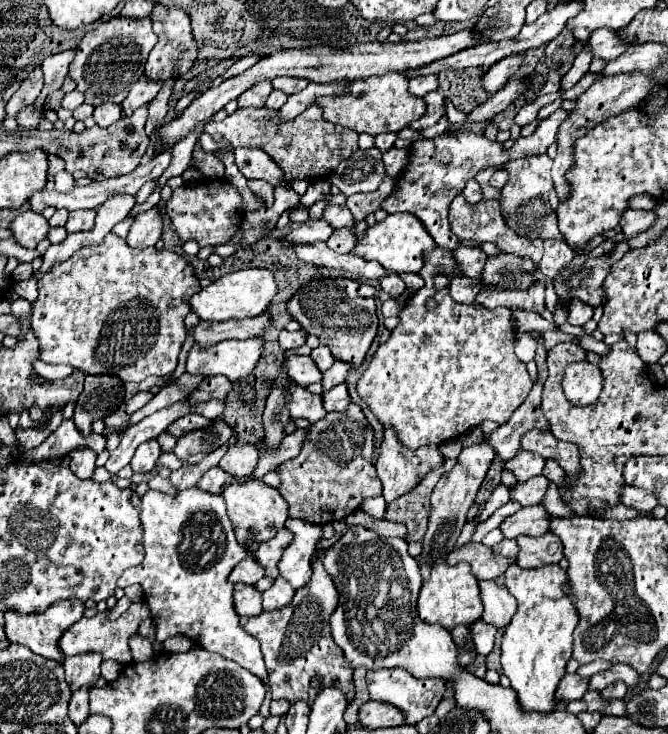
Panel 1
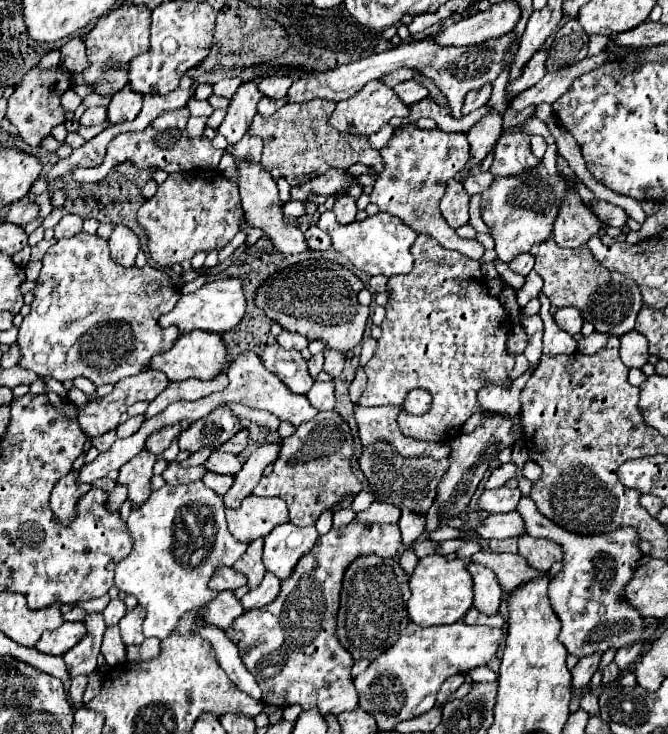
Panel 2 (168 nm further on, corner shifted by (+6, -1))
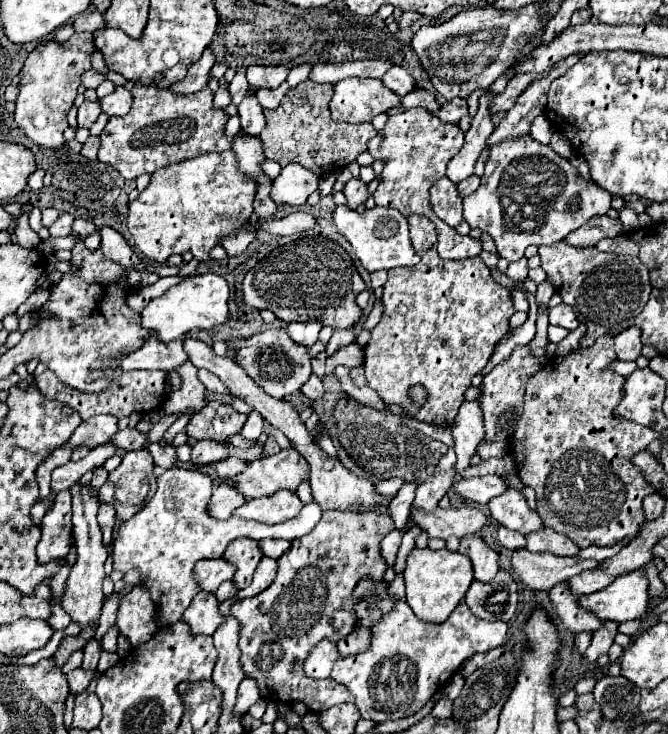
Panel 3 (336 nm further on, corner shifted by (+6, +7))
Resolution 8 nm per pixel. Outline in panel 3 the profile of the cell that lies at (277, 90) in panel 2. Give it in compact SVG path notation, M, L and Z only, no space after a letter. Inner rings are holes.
M250 65L246 69L246 77L250 85L256 85L256 89L276 89L280 83L286 81L290 69L284 65L276 67L264 67L264 65Z

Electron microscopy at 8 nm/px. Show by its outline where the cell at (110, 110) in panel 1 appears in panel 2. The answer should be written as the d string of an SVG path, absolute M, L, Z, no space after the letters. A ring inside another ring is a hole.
M88 107L84 111L84 115L80 117L80 125L90 127L90 125L98 125L106 121L106 107Z

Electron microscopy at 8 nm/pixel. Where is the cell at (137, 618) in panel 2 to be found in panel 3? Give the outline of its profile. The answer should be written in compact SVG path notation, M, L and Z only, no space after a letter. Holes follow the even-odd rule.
M142 585L132 587L122 597L116 625L120 633L126 635L132 647L146 643L158 631L154 623L154 613L156 613L156 607L148 595L148 589L144 589Z

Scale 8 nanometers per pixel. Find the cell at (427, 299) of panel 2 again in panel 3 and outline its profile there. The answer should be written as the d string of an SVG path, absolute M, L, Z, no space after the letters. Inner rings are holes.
M412 215L408 217L408 223L412 245L422 259L414 267L388 271L388 281L382 295L384 315L380 323L372 329L372 337L364 347L366 379L368 387L372 387L386 405L400 405L410 417L438 427L446 425L448 413L448 427L452 427L458 407L464 401L464 393L472 385L472 377L484 369L496 349L496 343L510 329L508 319L514 313L512 291L492 279L490 269L482 263L480 257L442 259L436 253L436 227L428 217ZM412 383L422 383L428 391L428 401L422 407L416 407L408 399L408 387Z

